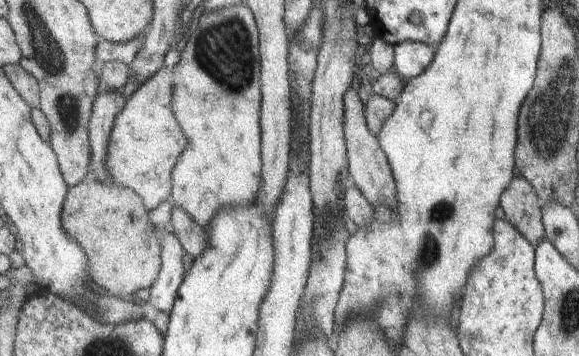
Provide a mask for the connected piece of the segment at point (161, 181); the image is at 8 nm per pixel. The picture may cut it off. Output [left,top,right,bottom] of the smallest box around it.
[108,67,189,210]

